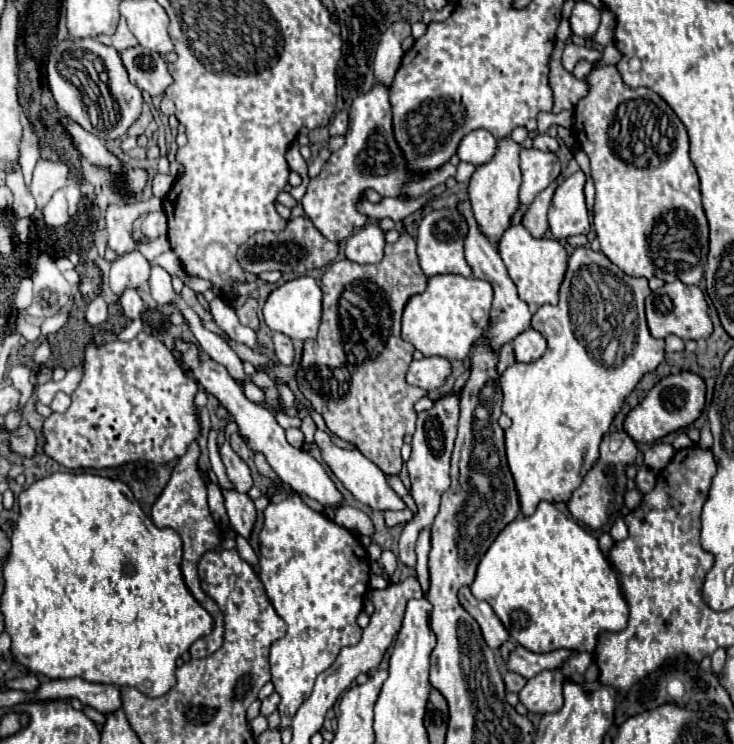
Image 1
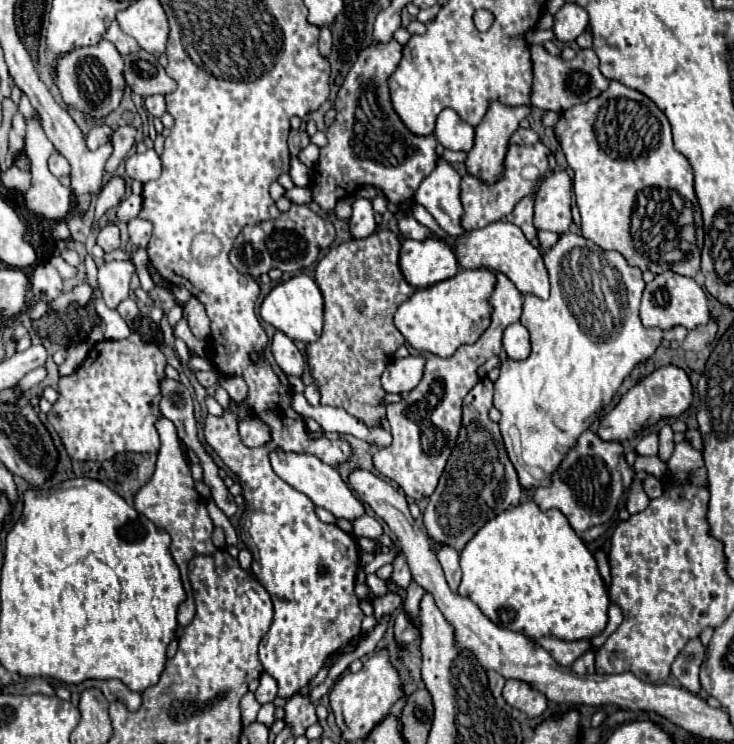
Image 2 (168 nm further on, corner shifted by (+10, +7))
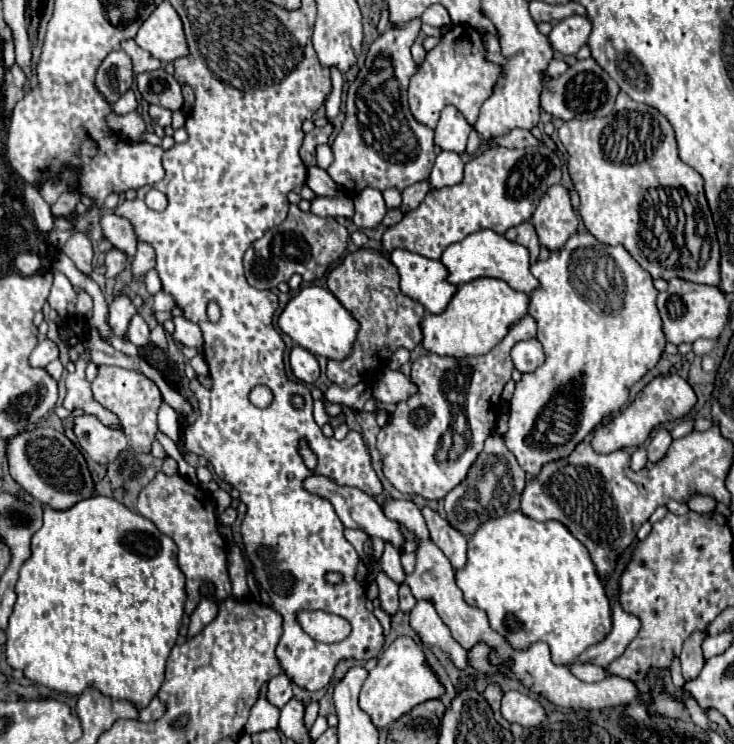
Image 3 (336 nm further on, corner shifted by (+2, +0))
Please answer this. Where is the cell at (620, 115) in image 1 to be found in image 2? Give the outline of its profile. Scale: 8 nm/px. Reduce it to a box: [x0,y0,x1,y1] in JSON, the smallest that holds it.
[554,81,704,277]

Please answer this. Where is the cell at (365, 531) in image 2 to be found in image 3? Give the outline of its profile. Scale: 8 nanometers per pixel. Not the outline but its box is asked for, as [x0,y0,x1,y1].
[378,544,406,582]

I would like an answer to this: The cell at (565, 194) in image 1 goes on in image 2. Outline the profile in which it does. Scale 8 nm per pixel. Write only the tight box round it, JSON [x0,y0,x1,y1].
[534,171,572,235]

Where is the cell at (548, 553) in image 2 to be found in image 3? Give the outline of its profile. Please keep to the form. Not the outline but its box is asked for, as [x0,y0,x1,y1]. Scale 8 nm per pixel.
[456,510,612,666]

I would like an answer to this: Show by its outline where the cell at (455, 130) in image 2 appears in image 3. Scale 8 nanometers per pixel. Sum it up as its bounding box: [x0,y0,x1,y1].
[434,106,472,154]

